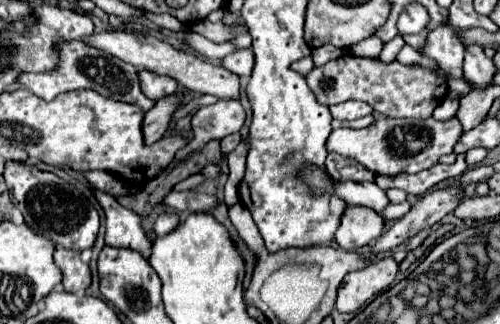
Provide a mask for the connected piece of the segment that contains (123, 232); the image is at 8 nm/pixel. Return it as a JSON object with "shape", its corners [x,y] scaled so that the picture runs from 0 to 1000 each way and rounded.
{"shape":[[[190,593],[194,617],[210,648],[210,753],[226,765],[258,765],[278,778],[286,796],[298,802],[302,790],[302,747],[290,728],[282,679],[270,654],[246,642],[226,605]]]}

